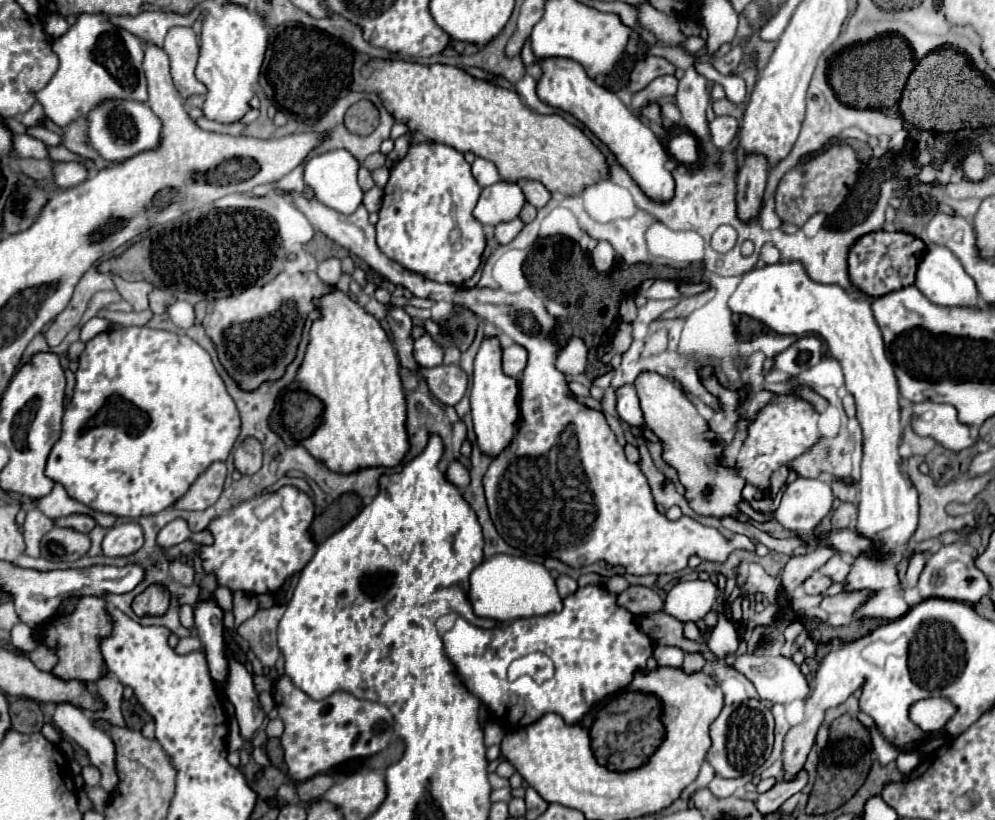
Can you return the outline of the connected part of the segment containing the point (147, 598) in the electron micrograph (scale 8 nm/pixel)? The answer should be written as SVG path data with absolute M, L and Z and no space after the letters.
M151 584L135 596L131 608L137 616L165 616L171 604L171 592L163 584Z

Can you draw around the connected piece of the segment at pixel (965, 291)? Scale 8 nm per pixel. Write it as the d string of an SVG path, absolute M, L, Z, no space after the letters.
M927 246L925 256L921 258L919 270L917 270L917 278L915 278L915 286L933 302L939 306L969 306L975 308L979 294L977 294L977 286L975 280L965 272L963 264L957 260L957 256L953 256L953 252L949 252L947 248L937 248Z

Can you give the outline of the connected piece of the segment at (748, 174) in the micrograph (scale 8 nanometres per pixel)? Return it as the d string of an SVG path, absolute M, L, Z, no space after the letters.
M745 156L737 174L737 216L741 222L751 222L761 210L769 164L763 156Z

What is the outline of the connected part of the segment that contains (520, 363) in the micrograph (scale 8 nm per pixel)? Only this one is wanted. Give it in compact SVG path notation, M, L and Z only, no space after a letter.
M511 344L511 346L503 348L503 372L507 376L517 378L523 372L525 364L527 364L525 348L521 348L519 344Z

